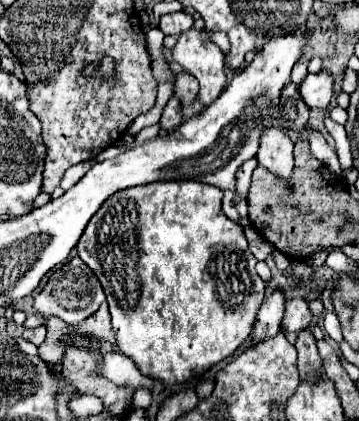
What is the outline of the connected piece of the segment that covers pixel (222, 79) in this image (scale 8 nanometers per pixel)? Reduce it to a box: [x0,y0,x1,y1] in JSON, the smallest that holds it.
[172,30,228,106]

